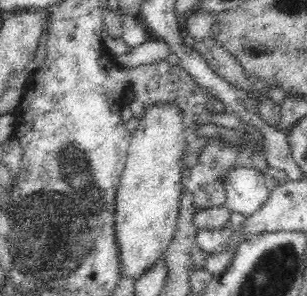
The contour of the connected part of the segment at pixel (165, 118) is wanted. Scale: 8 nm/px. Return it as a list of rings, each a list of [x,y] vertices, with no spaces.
[[[161,103],[145,107],[143,117],[135,134],[132,134],[127,149],[126,165],[115,192],[115,241],[119,247],[119,269],[121,277],[130,276],[137,280],[152,264],[162,257],[174,237],[178,225],[179,196],[181,194],[181,156],[187,146],[188,128],[183,122],[181,111],[173,103]]]

